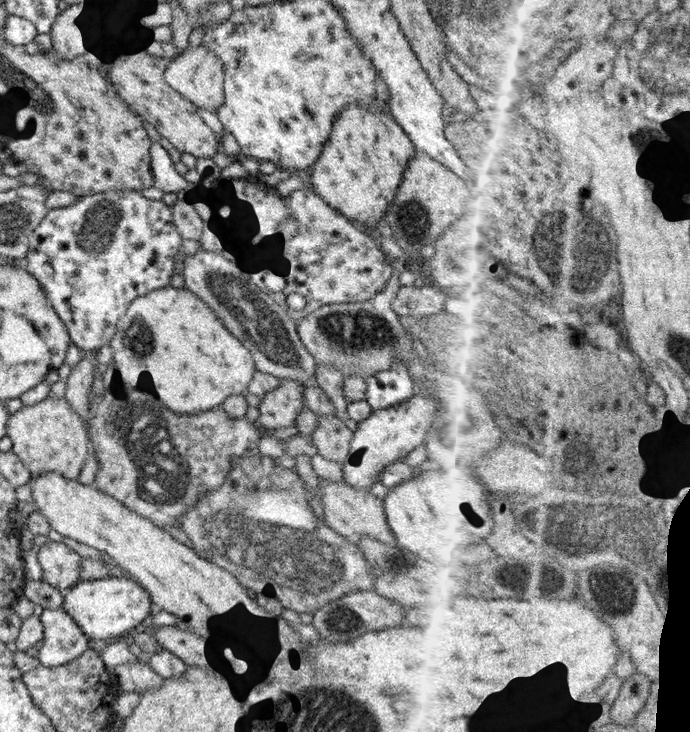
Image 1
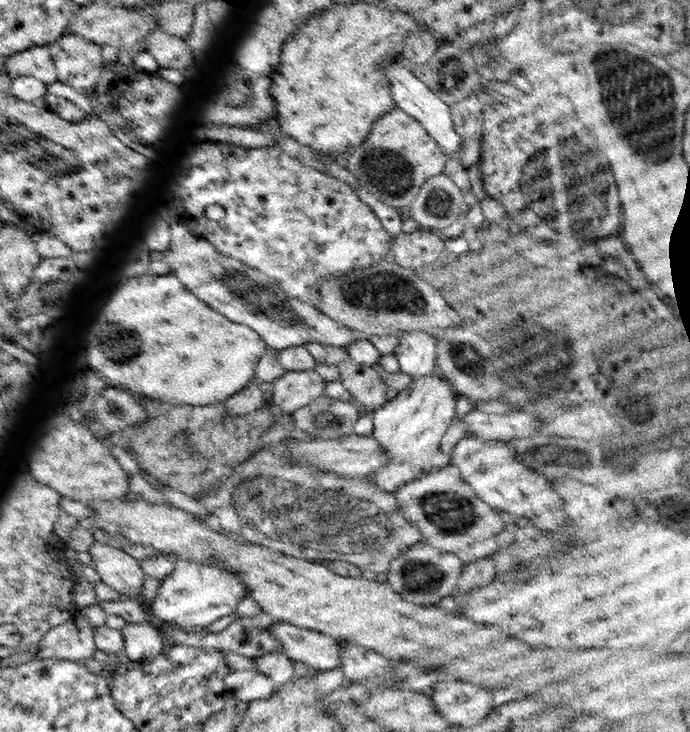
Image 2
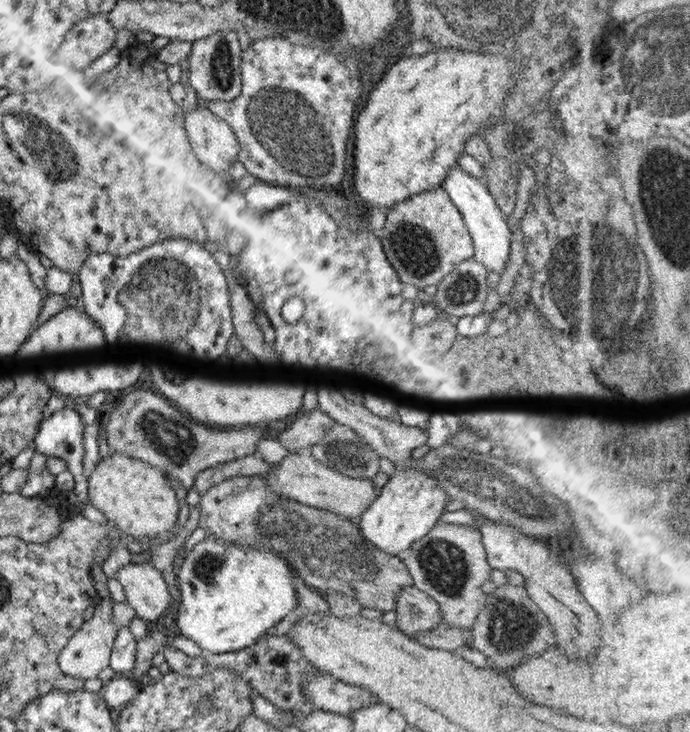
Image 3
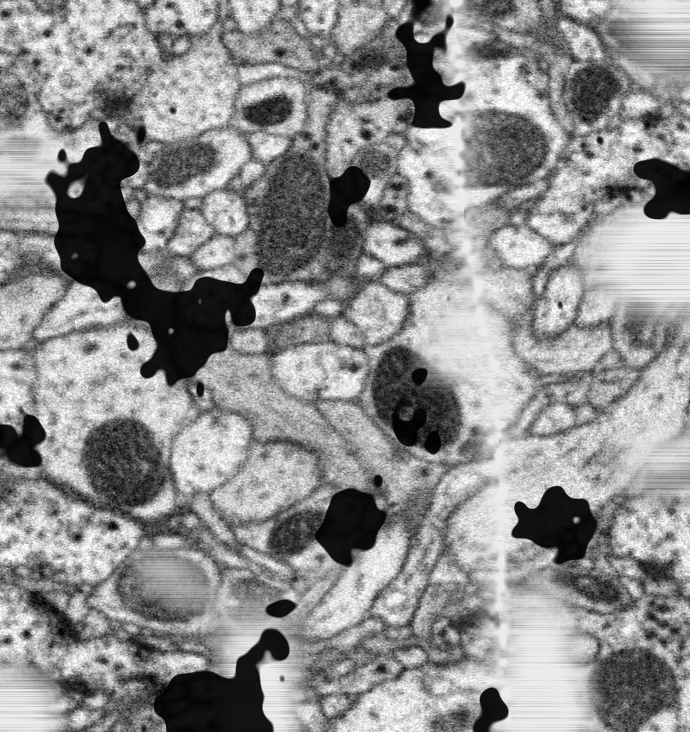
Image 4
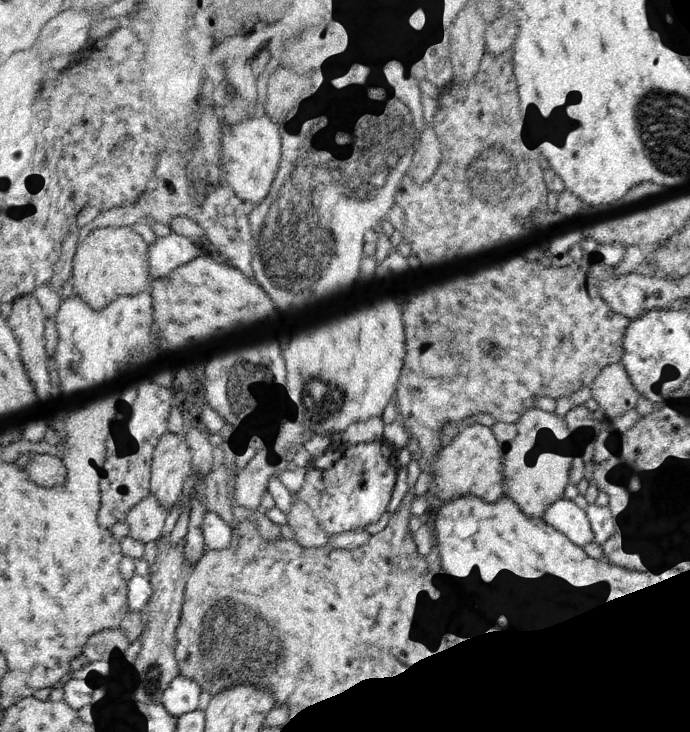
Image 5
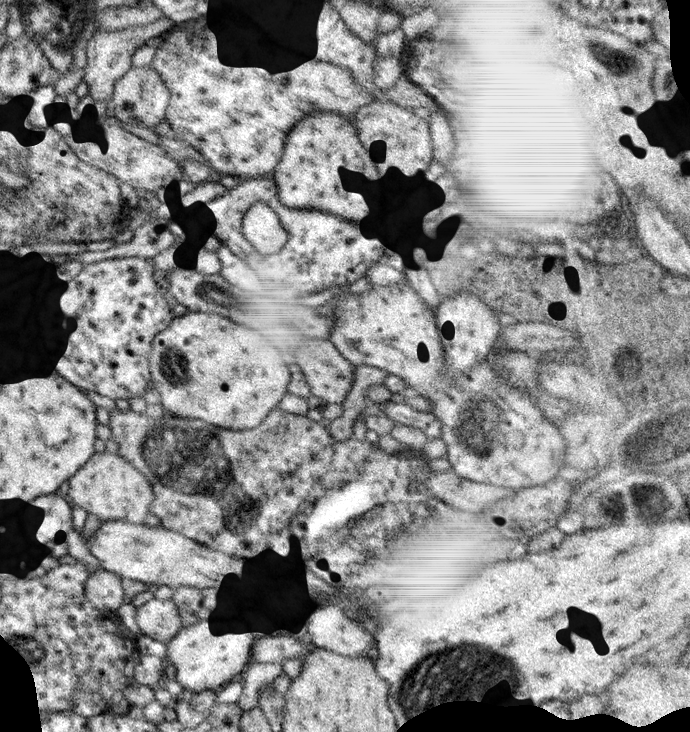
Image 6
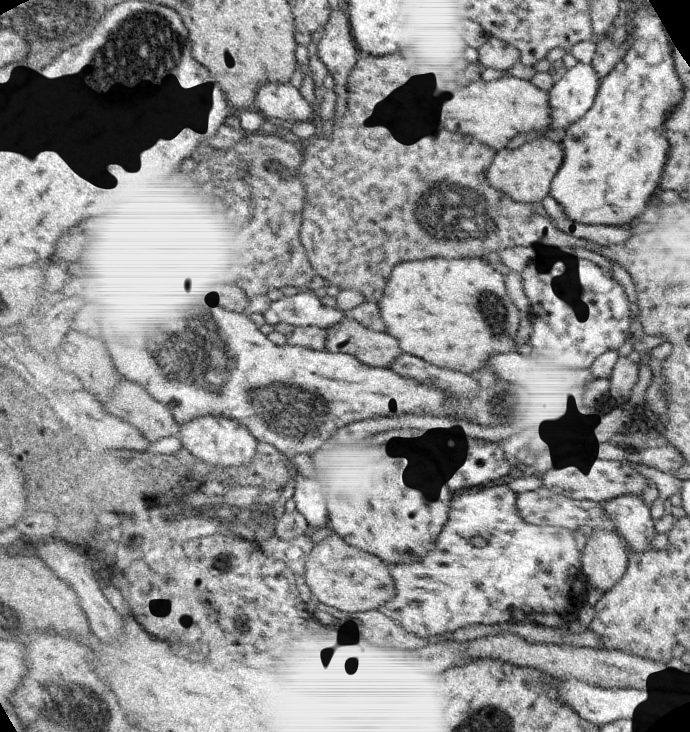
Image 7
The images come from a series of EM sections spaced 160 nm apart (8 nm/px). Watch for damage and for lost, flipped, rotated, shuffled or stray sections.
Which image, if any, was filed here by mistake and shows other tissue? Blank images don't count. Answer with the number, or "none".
4

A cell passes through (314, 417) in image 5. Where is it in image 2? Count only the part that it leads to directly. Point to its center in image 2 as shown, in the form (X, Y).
(163, 343)

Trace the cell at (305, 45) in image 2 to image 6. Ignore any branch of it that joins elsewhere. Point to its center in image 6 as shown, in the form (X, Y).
(324, 167)

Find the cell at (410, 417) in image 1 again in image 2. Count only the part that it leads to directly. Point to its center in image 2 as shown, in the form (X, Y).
(408, 428)

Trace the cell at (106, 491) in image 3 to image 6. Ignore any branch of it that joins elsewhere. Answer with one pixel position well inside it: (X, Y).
(106, 486)

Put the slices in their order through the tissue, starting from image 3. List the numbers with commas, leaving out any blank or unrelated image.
3, 2, 1, 6, 7, 5

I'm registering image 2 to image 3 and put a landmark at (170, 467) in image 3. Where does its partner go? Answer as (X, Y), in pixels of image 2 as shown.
(127, 451)

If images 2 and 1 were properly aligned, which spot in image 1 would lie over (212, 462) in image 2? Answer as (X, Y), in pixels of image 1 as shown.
(178, 477)

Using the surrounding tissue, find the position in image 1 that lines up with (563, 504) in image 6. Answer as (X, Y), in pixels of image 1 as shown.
(470, 558)

